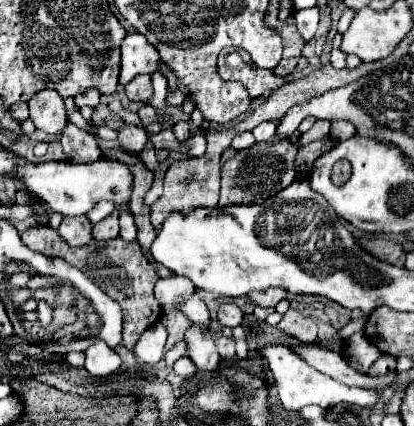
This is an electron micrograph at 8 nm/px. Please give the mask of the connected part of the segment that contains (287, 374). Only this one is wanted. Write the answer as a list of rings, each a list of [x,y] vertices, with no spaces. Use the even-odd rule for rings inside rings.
[[[265,344],[259,350],[261,358],[267,360],[273,376],[275,376],[275,384],[279,390],[279,400],[283,404],[285,410],[301,410],[303,406],[309,404],[317,404],[323,410],[341,404],[341,402],[349,402],[349,404],[357,404],[357,406],[373,406],[377,400],[377,394],[373,394],[371,390],[365,388],[357,388],[357,386],[345,386],[341,382],[335,382],[333,378],[317,372],[315,368],[311,368],[307,362],[303,362],[297,354],[291,354],[291,350],[287,346],[277,346],[277,344]]]

